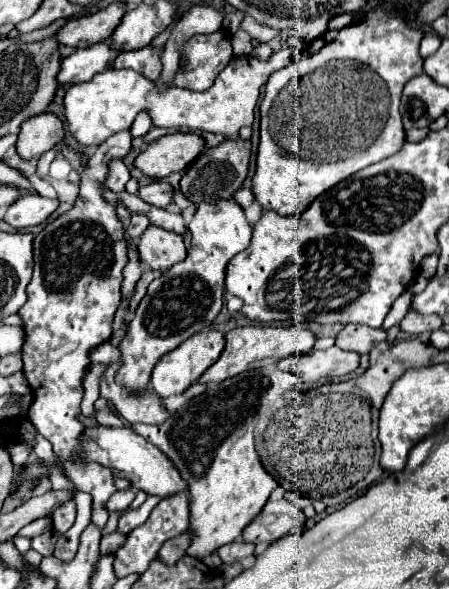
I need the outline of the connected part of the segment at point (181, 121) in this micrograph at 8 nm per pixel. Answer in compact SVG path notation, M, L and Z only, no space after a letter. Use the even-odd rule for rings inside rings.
M292 48L278 50L270 60L258 60L254 56L234 56L228 66L218 74L214 86L204 92L188 88L170 88L160 92L152 80L134 70L108 68L96 74L90 82L74 84L64 96L64 116L70 134L82 144L102 144L108 136L130 128L140 110L148 110L152 126L161 128L186 128L200 132L214 132L226 138L236 138L242 126L252 126L254 106L260 96L260 88L266 84L274 70L280 70L292 62Z

